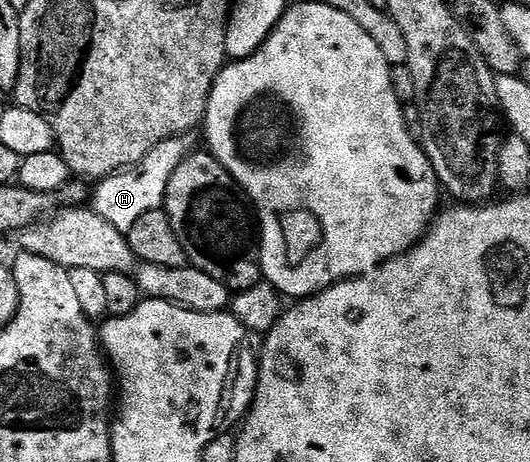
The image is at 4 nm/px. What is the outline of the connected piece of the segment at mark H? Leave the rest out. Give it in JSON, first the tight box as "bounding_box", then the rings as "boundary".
{"bounding_box":[90,136,193,232],"boundary":[[[188,136],[162,140],[158,148],[150,148],[150,152],[137,166],[130,166],[127,170],[120,170],[108,178],[99,179],[95,183],[96,191],[93,194],[91,191],[90,194],[91,209],[96,210],[98,216],[110,220],[114,228],[125,232],[134,228],[135,222],[141,216],[146,216],[146,212],[154,212],[163,207],[166,184],[170,184],[170,176],[174,176],[174,168],[178,168],[178,164],[182,164],[182,160],[187,158],[193,149],[192,140]]]}

